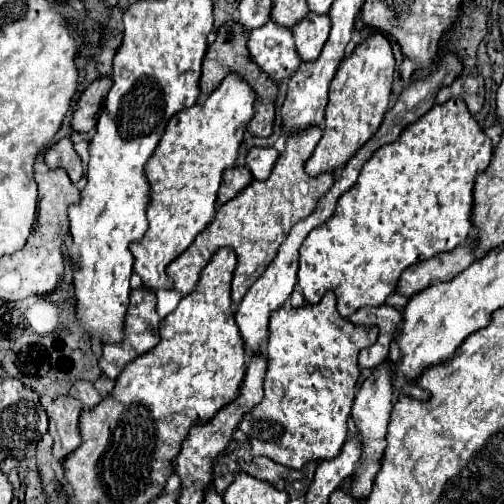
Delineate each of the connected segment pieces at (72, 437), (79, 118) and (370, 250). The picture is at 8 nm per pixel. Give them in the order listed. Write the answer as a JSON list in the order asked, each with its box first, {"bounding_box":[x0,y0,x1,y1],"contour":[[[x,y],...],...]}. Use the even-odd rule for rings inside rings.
[{"bounding_box":[47,396,83,462],"contour":[[[59,396],[47,406],[49,416],[49,432],[53,436],[53,456],[61,462],[69,452],[73,452],[81,444],[79,436],[79,414],[83,404],[71,396]]]},{"bounding_box":[73,74,113,132],"contour":[[[113,74],[101,76],[81,94],[77,102],[77,110],[73,114],[73,130],[79,130],[79,132],[95,130],[99,120],[99,110],[101,110],[103,98],[111,90],[111,82],[113,82]]]},{"bounding_box":[297,98,491,318],"contour":[[[459,98],[433,106],[417,122],[409,124],[395,142],[385,144],[365,162],[357,184],[339,198],[333,218],[305,238],[297,274],[305,300],[317,304],[327,290],[333,290],[343,318],[349,318],[363,306],[383,306],[395,294],[403,270],[463,244],[473,228],[475,174],[489,166],[491,152],[491,140]]]}]

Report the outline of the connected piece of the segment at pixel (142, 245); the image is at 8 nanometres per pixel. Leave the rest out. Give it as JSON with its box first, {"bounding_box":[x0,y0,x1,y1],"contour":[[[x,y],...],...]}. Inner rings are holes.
{"bounding_box":[129,72,255,288],"contour":[[[231,72],[231,76],[227,76],[203,104],[199,104],[197,108],[183,108],[169,120],[165,134],[159,140],[159,144],[145,168],[149,184],[151,184],[151,204],[147,208],[149,230],[145,232],[145,236],[139,244],[129,246],[131,254],[135,256],[133,270],[141,276],[143,286],[173,288],[171,280],[165,274],[165,268],[181,252],[185,252],[191,246],[191,242],[195,240],[195,236],[213,220],[221,174],[227,168],[235,166],[235,160],[239,158],[239,148],[241,148],[243,136],[247,132],[247,124],[251,122],[253,116],[255,116],[255,90],[247,84],[247,80],[243,80],[239,74]]]}

